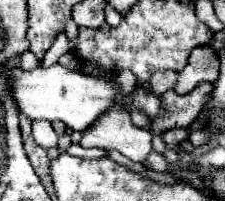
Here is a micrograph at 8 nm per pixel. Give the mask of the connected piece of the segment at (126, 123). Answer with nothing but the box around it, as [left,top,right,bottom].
[80,107,152,163]

